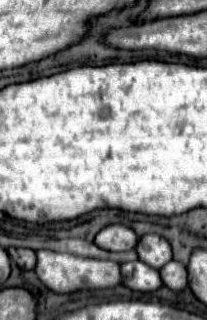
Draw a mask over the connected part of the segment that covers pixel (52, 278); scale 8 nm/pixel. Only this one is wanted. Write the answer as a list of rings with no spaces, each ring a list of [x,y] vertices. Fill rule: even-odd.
[[[36,251],[38,255],[38,265],[36,265],[36,275],[40,281],[52,289],[54,293],[74,293],[82,289],[114,289],[120,285],[120,265],[114,261],[100,261],[100,259],[86,259],[86,257],[76,257],[68,253],[56,253],[56,251]]]

